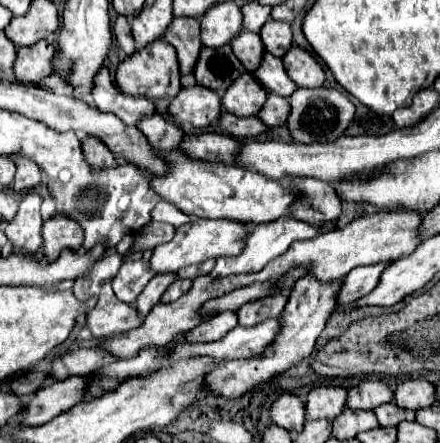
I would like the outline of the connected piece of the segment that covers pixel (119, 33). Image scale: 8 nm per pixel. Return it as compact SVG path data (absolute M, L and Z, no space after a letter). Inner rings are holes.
M118 16L116 18L116 22L114 22L114 38L116 38L116 42L118 42L118 46L120 46L120 50L124 54L130 56L136 50L134 38L130 34L130 22L128 22L126 16Z

